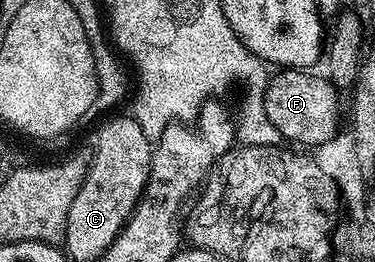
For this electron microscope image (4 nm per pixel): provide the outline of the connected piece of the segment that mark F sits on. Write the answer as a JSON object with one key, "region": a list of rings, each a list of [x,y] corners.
{"region":[[[282,69],[274,73],[265,84],[263,108],[267,112],[267,120],[279,128],[282,139],[286,143],[298,142],[301,146],[316,148],[331,141],[337,133],[341,122],[341,98],[337,95],[338,87],[328,77],[321,78],[317,72],[308,69]]]}

